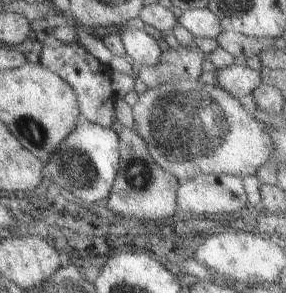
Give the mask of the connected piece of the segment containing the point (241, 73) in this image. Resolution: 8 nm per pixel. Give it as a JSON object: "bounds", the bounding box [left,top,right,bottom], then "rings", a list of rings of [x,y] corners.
{"bounds":[213,65,261,99],"rings":[[[228,65],[215,70],[214,76],[213,85],[217,85],[219,89],[237,99],[249,95],[261,83],[260,71],[250,69],[246,65]]]}

